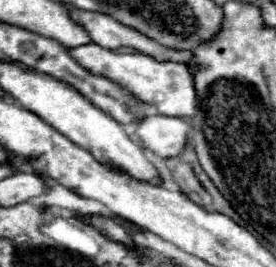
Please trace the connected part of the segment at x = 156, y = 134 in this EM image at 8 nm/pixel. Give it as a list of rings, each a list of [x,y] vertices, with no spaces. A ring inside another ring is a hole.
[[[155,115],[155,117],[143,117],[141,121],[137,121],[135,135],[145,145],[145,149],[167,159],[183,151],[187,143],[187,131],[189,127],[185,121],[177,117]]]

